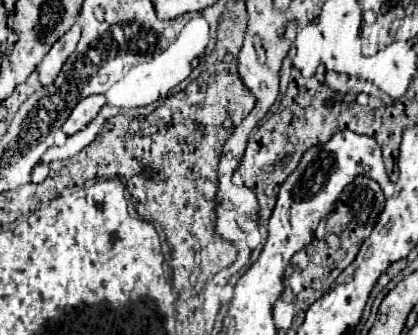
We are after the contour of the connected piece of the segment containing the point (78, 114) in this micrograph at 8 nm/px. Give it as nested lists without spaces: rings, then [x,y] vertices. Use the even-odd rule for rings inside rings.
[[[87,96],[87,98],[83,98],[83,100],[75,106],[75,110],[71,112],[71,116],[67,118],[67,122],[63,124],[61,130],[63,130],[67,136],[79,132],[81,128],[85,128],[85,126],[97,116],[97,112],[101,110],[103,104],[105,104],[105,96]]]

